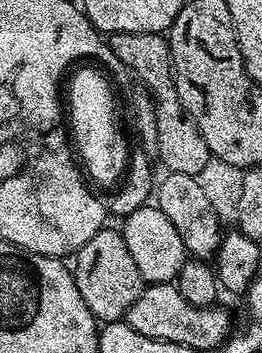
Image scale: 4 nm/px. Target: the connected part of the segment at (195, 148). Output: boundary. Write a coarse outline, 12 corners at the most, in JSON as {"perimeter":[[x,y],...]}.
{"perimeter":[[115,32],[123,69],[154,96],[166,172],[195,177],[208,142],[178,100],[163,33]]}

